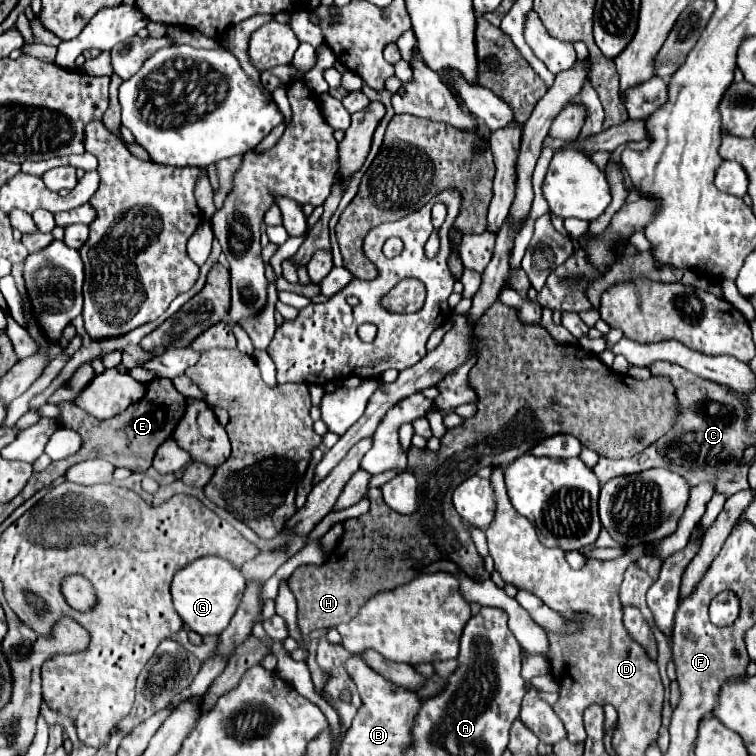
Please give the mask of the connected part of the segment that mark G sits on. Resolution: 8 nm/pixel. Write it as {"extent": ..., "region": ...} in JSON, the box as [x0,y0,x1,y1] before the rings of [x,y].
{"extent":[171,556,245,636],"region":[[[205,556],[191,562],[175,574],[171,584],[173,606],[183,620],[183,626],[201,636],[215,636],[227,628],[229,620],[233,618],[239,606],[243,590],[245,578],[241,576],[241,572],[231,562],[219,556]]]}

